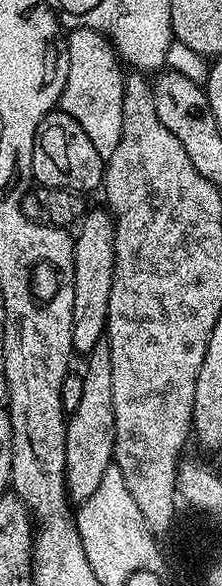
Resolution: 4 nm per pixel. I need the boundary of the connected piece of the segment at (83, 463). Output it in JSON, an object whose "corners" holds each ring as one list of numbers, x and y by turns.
{"corners":[[101,338,98,346,87,353,88,365,82,368,82,399,78,401,78,410,67,417,66,438,64,439,65,462,64,477,68,483,68,494,73,501,79,502,94,494,102,474,114,463,112,447,116,431,114,430,114,374,112,373,112,355,107,339]]}

